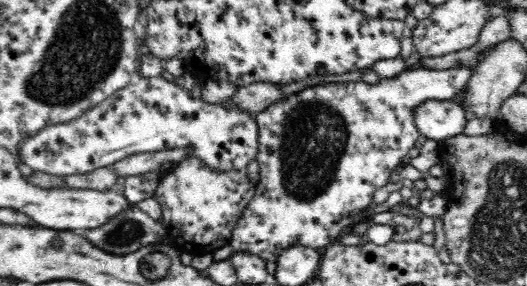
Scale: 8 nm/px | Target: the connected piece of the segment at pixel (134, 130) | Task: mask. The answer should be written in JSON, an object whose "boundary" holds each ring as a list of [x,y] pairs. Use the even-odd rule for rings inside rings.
{"boundary":[[[163,77],[142,78],[138,84],[128,84],[111,97],[99,102],[82,116],[67,123],[50,125],[39,133],[25,138],[16,154],[18,160],[28,164],[33,170],[48,174],[84,174],[120,162],[126,156],[158,152],[166,149],[186,149],[188,157],[196,157],[202,166],[214,171],[244,171],[252,161],[256,161],[259,149],[259,126],[256,114],[240,108],[237,104],[211,103],[201,96],[194,97],[190,90]]]}

